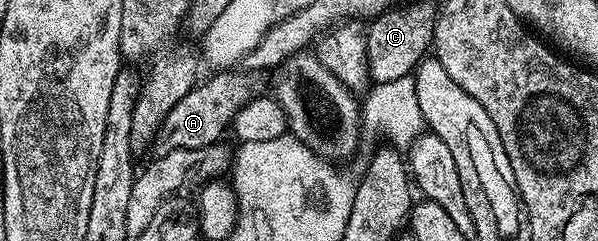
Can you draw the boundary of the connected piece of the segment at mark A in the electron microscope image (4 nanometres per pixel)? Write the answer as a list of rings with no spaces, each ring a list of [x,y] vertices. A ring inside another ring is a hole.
[[[218,71],[206,82],[195,84],[194,88],[168,111],[168,115],[162,120],[162,127],[158,130],[156,145],[162,153],[173,149],[199,149],[221,142],[222,132],[231,128],[234,114],[259,96],[258,89],[259,74],[254,71]],[[203,84],[203,85],[202,85]]]

